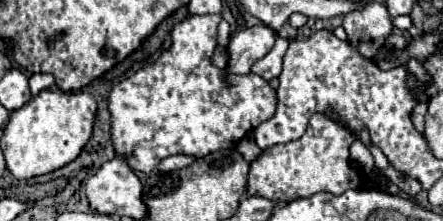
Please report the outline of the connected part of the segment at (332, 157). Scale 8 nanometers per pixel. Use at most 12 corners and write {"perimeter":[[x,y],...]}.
{"perimeter":[[321,113],[251,163],[247,193],[279,203],[341,195],[361,177],[355,137]]}

